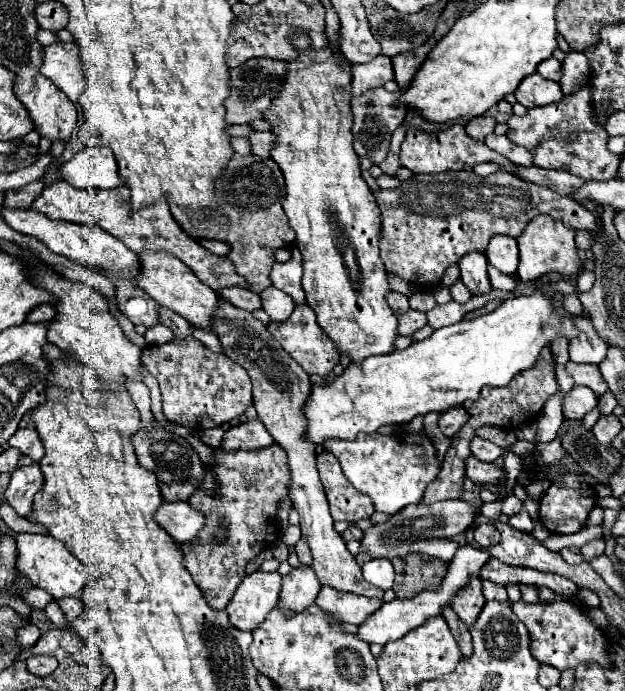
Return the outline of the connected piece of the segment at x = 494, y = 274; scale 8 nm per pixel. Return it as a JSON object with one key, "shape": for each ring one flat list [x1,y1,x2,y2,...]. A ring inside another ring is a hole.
{"shape":[[489,266,489,278,491,278,493,288,503,290,503,292,511,292,511,290,519,284,519,278,517,278,517,276,507,276,507,274,499,272,499,270,493,268,493,266]]}

